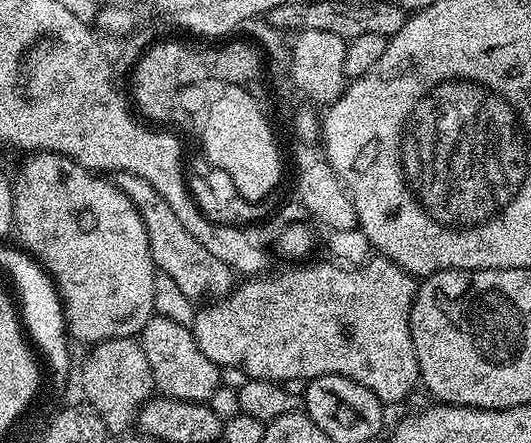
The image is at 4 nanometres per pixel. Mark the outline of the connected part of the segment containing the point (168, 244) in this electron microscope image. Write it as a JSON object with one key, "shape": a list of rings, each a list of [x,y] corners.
{"shape":[[[129,172],[116,173],[113,181],[116,188],[134,204],[145,224],[149,252],[158,273],[169,276],[169,280],[173,280],[173,284],[177,284],[177,288],[181,288],[181,292],[185,292],[185,296],[189,296],[189,300],[196,304],[218,302],[220,298],[231,293],[233,289],[231,269],[221,264],[221,260],[217,260],[217,256],[212,256],[201,244],[197,244],[197,240],[193,240],[193,236],[186,231],[181,220],[177,220],[173,208],[169,208],[165,196],[161,196],[161,192],[153,188],[153,184]]]}

